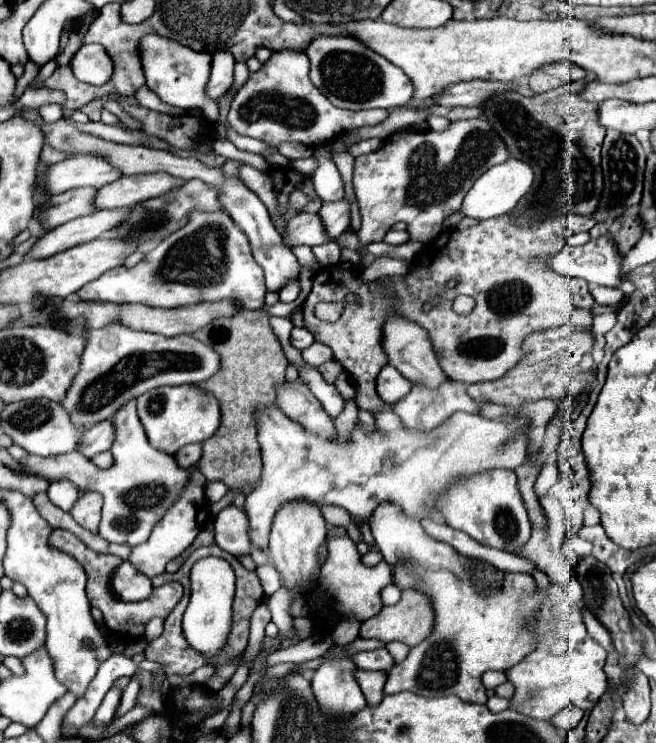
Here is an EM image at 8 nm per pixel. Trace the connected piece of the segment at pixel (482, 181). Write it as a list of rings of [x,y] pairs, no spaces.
[[[507,159],[501,165],[491,167],[489,171],[485,171],[469,189],[469,193],[463,199],[461,205],[461,213],[467,217],[475,217],[475,219],[491,219],[491,217],[499,217],[509,213],[517,201],[531,189],[533,183],[533,169],[519,159]]]

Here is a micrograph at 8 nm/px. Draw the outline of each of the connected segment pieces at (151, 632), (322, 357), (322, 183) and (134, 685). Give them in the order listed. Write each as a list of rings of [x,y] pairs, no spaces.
[[[153,618],[149,623],[146,625],[144,637],[147,641],[152,641],[159,637],[163,632],[164,628],[164,620],[161,618]]]
[[[313,343],[311,347],[301,349],[301,355],[303,355],[303,359],[305,359],[309,365],[313,365],[313,367],[319,367],[321,363],[333,359],[333,353],[331,353],[323,343]]]
[[[321,146],[313,151],[318,167],[313,173],[313,185],[317,195],[323,201],[339,201],[343,199],[343,181],[334,163],[326,163],[326,147]]]
[[[133,677],[131,683],[127,685],[127,689],[123,691],[123,697],[121,697],[121,703],[117,707],[117,715],[115,717],[123,717],[127,711],[131,711],[137,703],[137,695],[139,695],[139,681]]]

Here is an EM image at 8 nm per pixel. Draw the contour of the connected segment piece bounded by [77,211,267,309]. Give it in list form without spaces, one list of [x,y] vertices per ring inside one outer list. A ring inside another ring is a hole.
[[[195,211],[185,227],[157,243],[133,269],[111,269],[77,291],[83,301],[141,303],[161,309],[219,299],[235,299],[245,309],[261,309],[265,305],[265,293],[263,269],[255,263],[243,231],[227,215],[203,211]]]

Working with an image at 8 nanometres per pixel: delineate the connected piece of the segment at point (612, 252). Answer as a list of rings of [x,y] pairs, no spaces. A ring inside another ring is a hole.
[[[609,233],[579,247],[565,245],[557,255],[547,257],[545,265],[563,277],[579,277],[589,285],[617,287],[621,281],[621,257]]]

